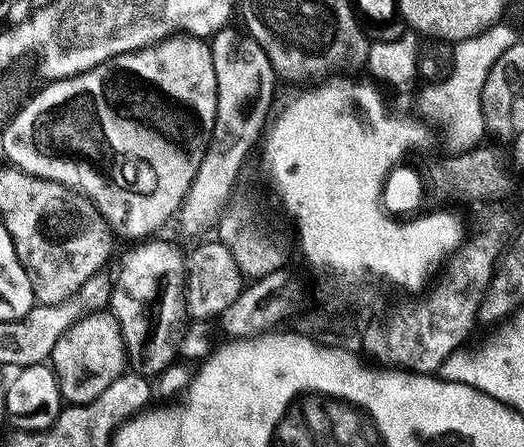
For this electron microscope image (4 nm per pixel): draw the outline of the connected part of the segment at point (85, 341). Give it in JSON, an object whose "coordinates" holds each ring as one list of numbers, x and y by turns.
{"coordinates":[[86,311,55,343,51,367,61,387,62,401,69,404,91,402,126,371,125,336,121,333,120,322,110,312]]}

